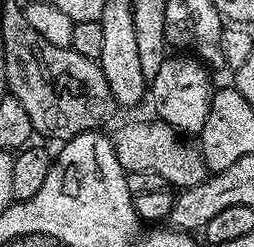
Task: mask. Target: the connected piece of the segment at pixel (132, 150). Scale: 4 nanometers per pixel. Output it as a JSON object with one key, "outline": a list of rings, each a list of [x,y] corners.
{"outline":[[[150,118],[144,122],[130,122],[120,127],[111,135],[115,148],[115,155],[118,156],[121,169],[125,173],[134,171],[154,171],[162,176],[165,183],[180,182],[193,186],[203,182],[209,177],[210,171],[199,149],[195,145],[187,146],[181,135],[172,129],[172,126],[165,124],[156,118]]]}

